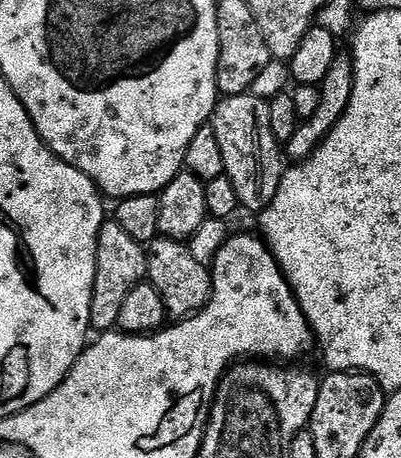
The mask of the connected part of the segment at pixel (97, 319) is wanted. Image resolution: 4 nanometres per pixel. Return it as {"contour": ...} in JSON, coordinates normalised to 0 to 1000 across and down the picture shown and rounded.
{"contour":[[[264,483],[249,502],[239,537],[239,603],[234,640],[224,657],[227,721],[239,727],[267,727],[289,714],[294,690],[324,631],[362,616],[369,596],[369,552],[362,533],[334,526],[304,491]]]}

